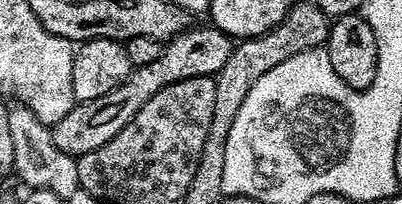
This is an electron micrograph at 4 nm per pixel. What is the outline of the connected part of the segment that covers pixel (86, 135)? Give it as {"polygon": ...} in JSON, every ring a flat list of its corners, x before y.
{"polygon":[[191,27,165,42,160,59,134,69,130,76,108,95,100,95,100,99,77,102,74,109,68,111,68,115,64,115,64,119,50,126,52,143,60,151,72,155,75,159,80,158,88,151,96,151,96,147,104,147,108,139,120,135,120,131,124,131,124,127,136,115,136,111,140,111,140,107,144,107,144,103,148,103,148,99,152,99,156,91,192,77,213,77,232,55,235,42,219,29,205,28]]}

